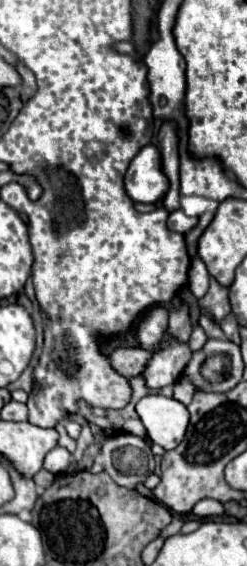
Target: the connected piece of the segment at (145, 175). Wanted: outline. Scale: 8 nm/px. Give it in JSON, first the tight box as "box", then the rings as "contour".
{"box":[125,145,167,203],"contour":[[[145,145],[131,161],[125,175],[125,189],[133,201],[157,203],[167,193],[167,175],[163,173],[161,153],[155,145]]]}

